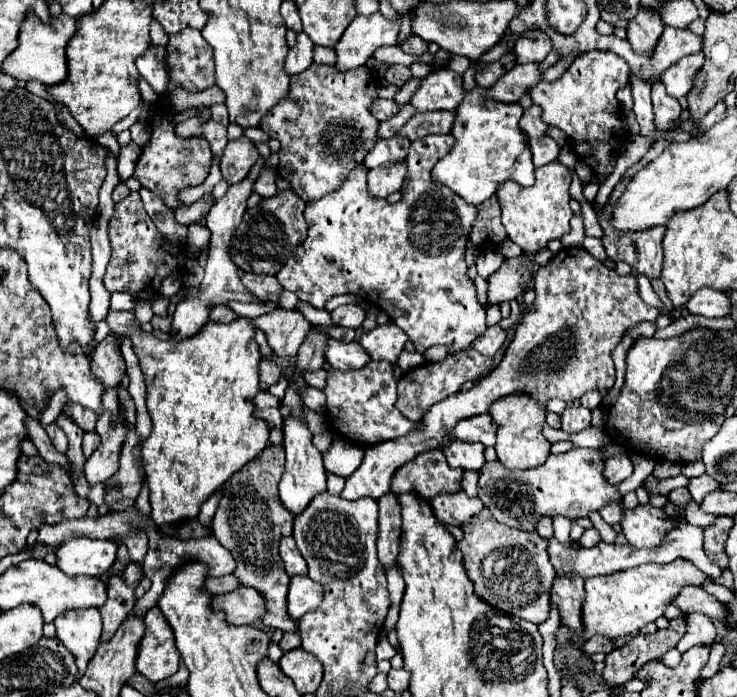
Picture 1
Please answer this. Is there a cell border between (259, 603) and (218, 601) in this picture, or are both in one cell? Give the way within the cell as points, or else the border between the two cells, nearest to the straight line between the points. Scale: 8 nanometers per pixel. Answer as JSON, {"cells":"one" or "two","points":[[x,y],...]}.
{"cells":"one","points":[[240,608]]}

